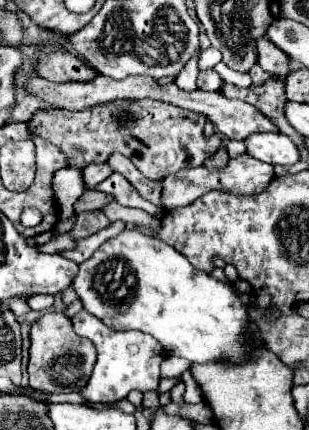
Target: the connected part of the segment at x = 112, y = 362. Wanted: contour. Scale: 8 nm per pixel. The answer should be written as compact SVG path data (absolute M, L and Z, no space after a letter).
M84 309L72 317L74 331L80 337L86 337L94 343L98 351L98 359L94 365L94 371L90 375L88 385L80 391L88 401L92 403L114 403L124 399L130 391L138 389L142 393L156 391L160 385L160 363L166 357L166 351L154 337L148 337L146 333L138 331L114 331L106 329L98 317L86 313Z

